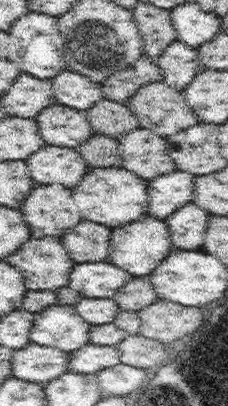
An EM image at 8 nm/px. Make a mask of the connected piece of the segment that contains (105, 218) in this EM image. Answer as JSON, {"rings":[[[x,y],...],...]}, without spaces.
{"rings":[[[123,167],[92,168],[84,183],[74,189],[74,199],[86,221],[94,221],[111,229],[124,227],[138,221],[142,215],[148,214],[150,206],[148,181],[141,179]]]}

